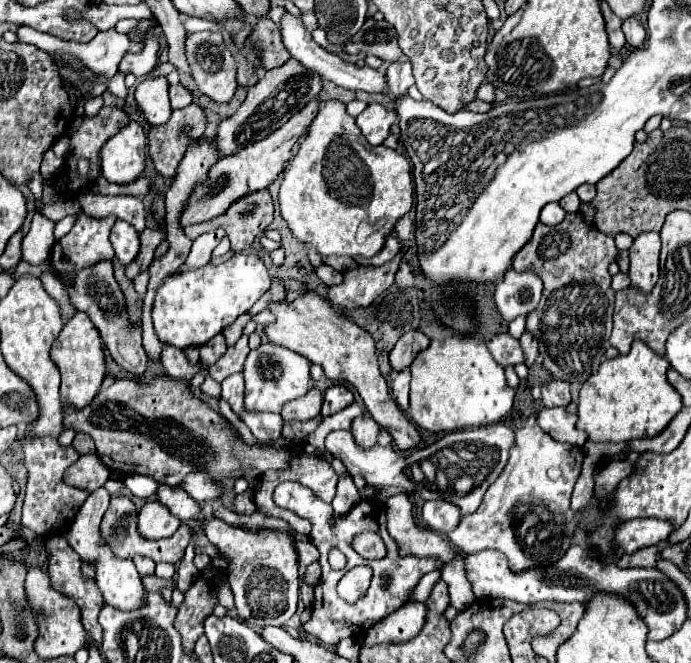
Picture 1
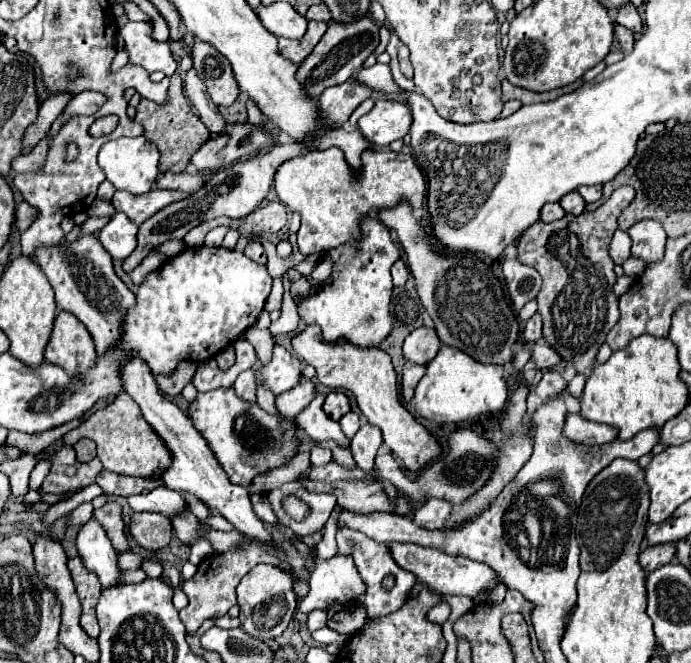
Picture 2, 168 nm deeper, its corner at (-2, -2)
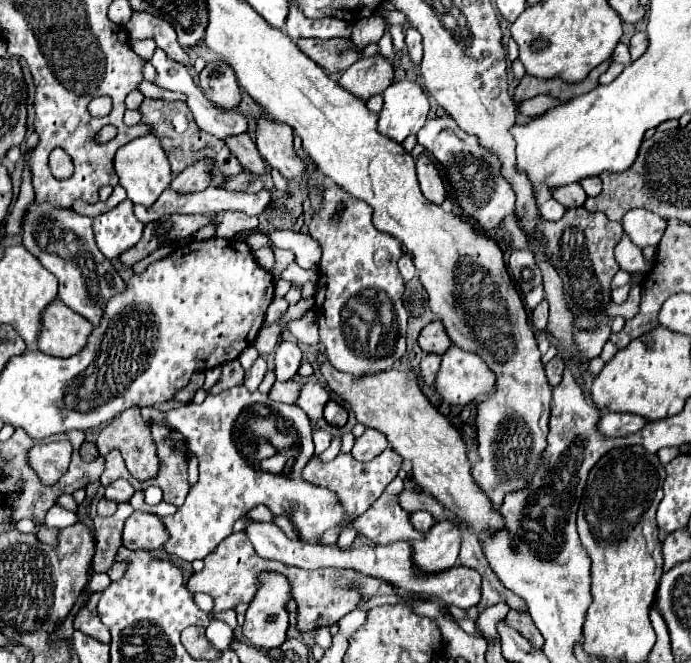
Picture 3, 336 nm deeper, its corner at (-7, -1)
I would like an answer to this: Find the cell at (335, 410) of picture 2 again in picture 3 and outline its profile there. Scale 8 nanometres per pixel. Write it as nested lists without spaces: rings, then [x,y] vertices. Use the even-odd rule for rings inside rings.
[[[329,401],[325,405],[325,421],[335,427],[343,427],[347,423],[347,409],[335,401]]]

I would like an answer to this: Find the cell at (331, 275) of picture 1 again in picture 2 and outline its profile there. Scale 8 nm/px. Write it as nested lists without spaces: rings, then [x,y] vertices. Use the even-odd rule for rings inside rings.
[[[302,276],[300,280],[296,280],[296,282],[290,286],[290,296],[292,296],[294,300],[298,300],[298,298],[308,298],[310,288],[310,283],[306,280],[305,276]]]

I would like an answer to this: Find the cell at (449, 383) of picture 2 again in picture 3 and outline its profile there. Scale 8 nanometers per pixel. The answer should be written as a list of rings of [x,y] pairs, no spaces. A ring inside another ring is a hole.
[[[451,345],[443,357],[441,357],[441,367],[435,379],[435,391],[439,397],[449,403],[449,405],[469,405],[469,403],[479,403],[487,395],[491,395],[495,389],[495,373],[481,361],[479,355],[469,353],[459,349],[457,345]]]

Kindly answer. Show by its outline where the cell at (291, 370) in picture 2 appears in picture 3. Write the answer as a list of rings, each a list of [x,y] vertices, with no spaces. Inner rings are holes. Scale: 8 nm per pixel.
[[[281,341],[275,351],[277,381],[289,381],[297,375],[301,365],[301,349],[293,341]]]

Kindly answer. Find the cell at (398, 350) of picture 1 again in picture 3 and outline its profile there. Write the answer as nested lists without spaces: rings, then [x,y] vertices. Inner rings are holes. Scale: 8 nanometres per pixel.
[[[439,321],[429,323],[421,333],[419,333],[419,347],[425,353],[435,353],[435,355],[443,355],[447,351],[447,347],[451,345],[443,325]]]

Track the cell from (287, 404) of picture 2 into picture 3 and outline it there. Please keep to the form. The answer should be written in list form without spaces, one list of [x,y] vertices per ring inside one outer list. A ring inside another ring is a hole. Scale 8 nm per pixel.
[[[293,379],[293,381],[277,381],[269,393],[269,399],[273,401],[281,401],[281,403],[295,403],[297,397],[301,393],[301,385]]]

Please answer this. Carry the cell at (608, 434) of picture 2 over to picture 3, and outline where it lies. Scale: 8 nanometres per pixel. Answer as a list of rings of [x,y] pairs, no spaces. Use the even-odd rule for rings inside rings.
[[[607,413],[601,415],[597,423],[597,431],[603,437],[625,437],[641,431],[645,423],[647,421],[641,421],[641,417],[633,417],[631,413]]]

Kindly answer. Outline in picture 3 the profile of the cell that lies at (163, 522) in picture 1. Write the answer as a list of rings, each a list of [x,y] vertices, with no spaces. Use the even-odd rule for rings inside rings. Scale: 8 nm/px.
[[[135,511],[127,521],[123,529],[123,545],[127,549],[159,549],[167,543],[169,533],[163,525],[163,521],[153,513],[141,513]]]

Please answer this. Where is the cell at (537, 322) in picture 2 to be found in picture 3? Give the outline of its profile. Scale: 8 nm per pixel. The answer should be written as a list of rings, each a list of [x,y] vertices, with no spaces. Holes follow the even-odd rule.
[[[545,299],[531,311],[531,323],[537,331],[543,331],[547,325],[547,317],[549,317],[549,309],[545,305]]]

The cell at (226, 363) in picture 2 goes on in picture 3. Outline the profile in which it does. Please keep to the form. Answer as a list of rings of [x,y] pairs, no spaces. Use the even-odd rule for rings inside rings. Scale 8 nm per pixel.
[[[233,359],[229,363],[223,363],[221,365],[221,377],[219,381],[213,385],[213,389],[209,393],[221,393],[229,387],[235,387],[235,385],[241,385],[243,383],[243,367],[239,363],[239,359]]]

